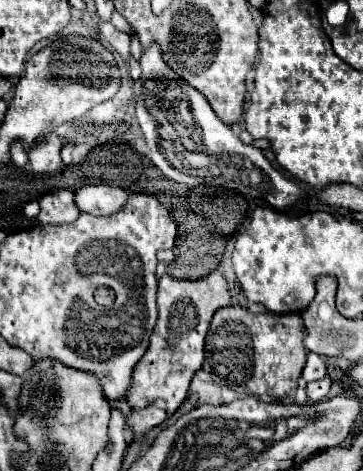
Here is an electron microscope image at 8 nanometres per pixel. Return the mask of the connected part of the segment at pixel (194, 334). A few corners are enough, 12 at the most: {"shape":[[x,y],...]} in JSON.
{"shape":[[164,275],[134,367],[128,427],[144,437],[184,403],[224,275]]}

